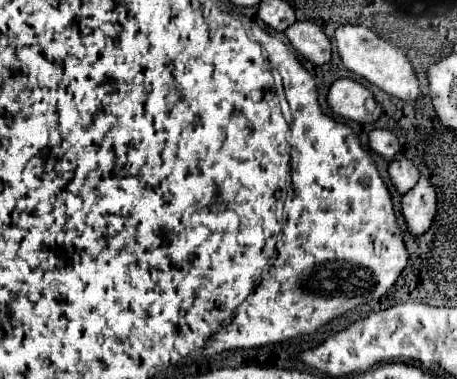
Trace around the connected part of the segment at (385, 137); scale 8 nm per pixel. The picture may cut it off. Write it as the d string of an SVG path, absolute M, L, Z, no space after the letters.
M373 128L369 132L369 150L379 154L383 160L393 160L393 156L399 150L399 142L397 142L397 138L391 132Z

